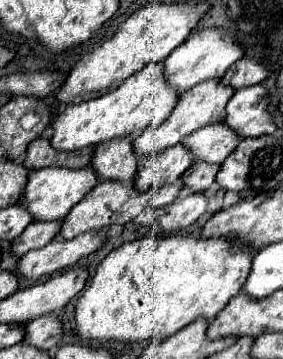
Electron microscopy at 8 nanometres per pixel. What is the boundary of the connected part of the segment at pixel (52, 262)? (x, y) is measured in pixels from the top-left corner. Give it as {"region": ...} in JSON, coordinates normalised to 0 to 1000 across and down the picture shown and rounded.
{"region":[[[300,649],[293,660],[251,671],[208,671],[208,660],[194,660],[152,694],[88,705],[60,733],[60,755],[88,777],[145,777],[152,766],[237,749],[265,738],[279,721],[343,699],[364,682],[371,660],[378,649]]]}

